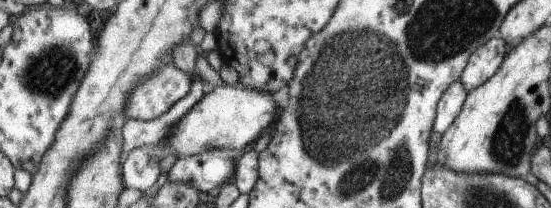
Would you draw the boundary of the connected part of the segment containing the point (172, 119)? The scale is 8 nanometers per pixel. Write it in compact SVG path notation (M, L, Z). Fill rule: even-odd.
M193 75L190 89L182 99L173 103L168 111L148 121L128 118L126 122L121 123L120 164L132 149L142 145L150 145L157 150L157 144L165 138L170 126L180 120L204 95L201 88L199 75Z

